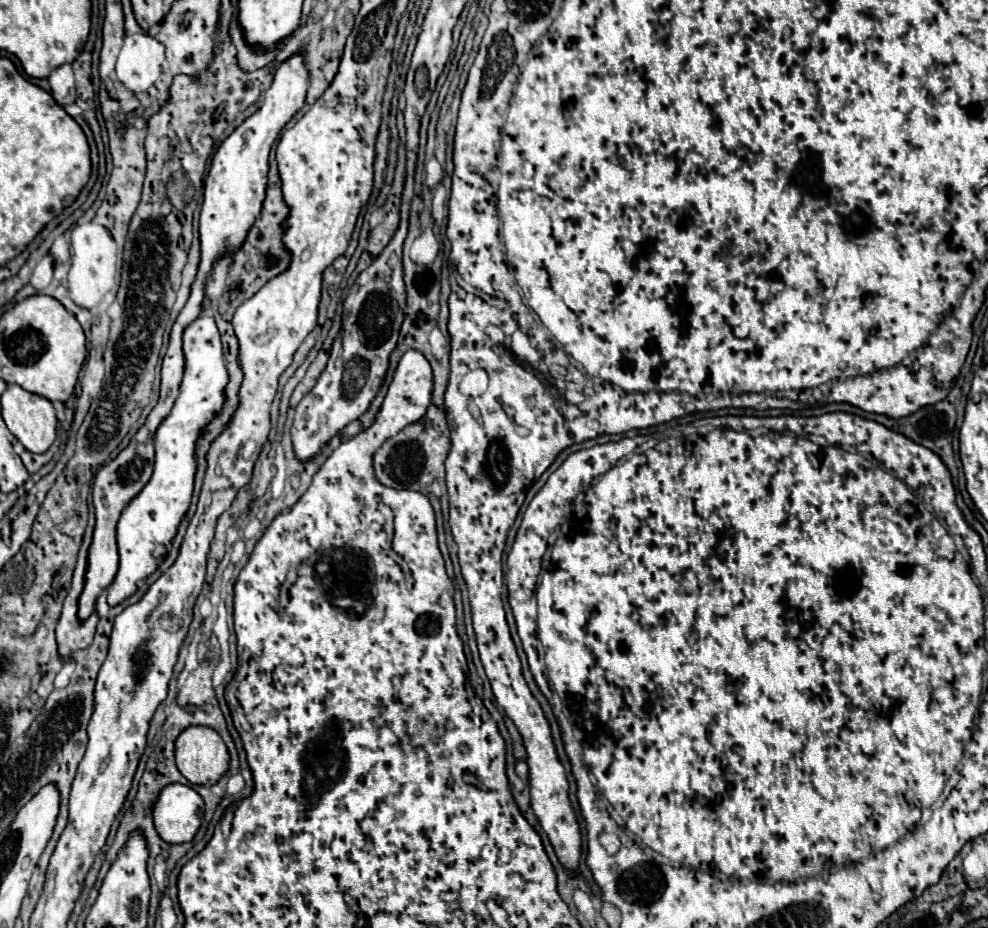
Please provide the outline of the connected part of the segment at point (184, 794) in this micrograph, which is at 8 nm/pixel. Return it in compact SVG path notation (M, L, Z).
M169 784L153 808L155 828L169 844L191 842L201 828L201 810L203 798L191 786Z

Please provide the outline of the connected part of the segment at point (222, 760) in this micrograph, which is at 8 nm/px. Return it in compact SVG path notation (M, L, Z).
M193 726L181 732L175 744L179 772L199 786L213 786L229 770L229 752L213 728Z

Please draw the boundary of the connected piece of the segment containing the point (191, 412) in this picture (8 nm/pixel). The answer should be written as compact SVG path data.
M201 316L185 330L183 340L185 352L185 376L181 392L175 400L171 414L159 424L155 444L155 470L143 490L125 506L117 524L117 546L119 546L119 570L107 588L107 604L117 606L125 598L137 592L137 582L149 578L165 554L171 550L171 540L177 534L179 522L189 510L193 480L197 472L197 440L201 430L221 412L225 404L225 386L229 374L221 350L221 336L211 316Z

